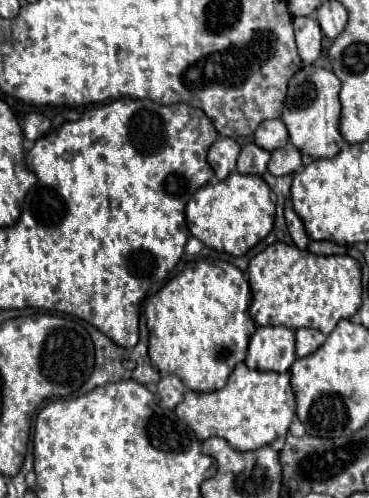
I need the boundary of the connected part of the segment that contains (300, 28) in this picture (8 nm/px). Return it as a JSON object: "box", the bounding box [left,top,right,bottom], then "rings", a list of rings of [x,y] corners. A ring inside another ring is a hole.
{"box":[293,16,323,64],"rings":[[[299,16],[295,18],[293,24],[295,24],[295,40],[303,64],[317,60],[321,54],[321,38],[323,38],[319,22],[309,16]]]}

